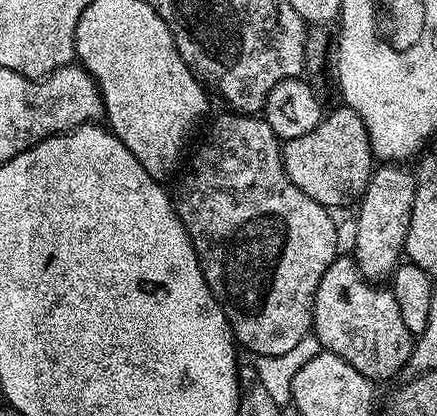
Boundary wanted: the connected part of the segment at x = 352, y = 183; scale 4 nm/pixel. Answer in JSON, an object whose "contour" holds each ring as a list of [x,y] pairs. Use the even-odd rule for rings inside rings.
{"contour":[[[340,104],[338,108],[332,113],[330,110],[319,125],[313,127],[313,131],[305,131],[305,135],[301,135],[297,139],[289,139],[282,142],[281,145],[283,166],[289,179],[293,179],[293,183],[297,183],[297,187],[301,187],[301,191],[305,191],[305,195],[309,195],[309,199],[328,207],[347,205],[351,200],[352,204],[356,199],[362,197],[373,172],[371,140],[365,131],[365,123],[361,123],[361,115],[357,115],[357,111],[353,111],[344,104]]]}

